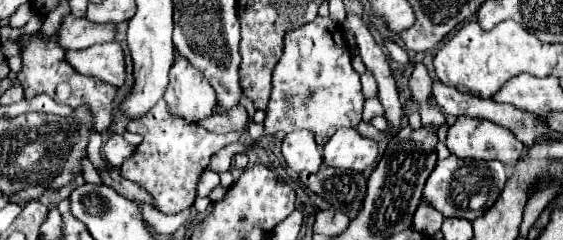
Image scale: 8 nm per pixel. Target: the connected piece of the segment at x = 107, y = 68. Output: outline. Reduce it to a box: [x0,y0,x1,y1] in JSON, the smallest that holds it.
[66,42,124,86]

